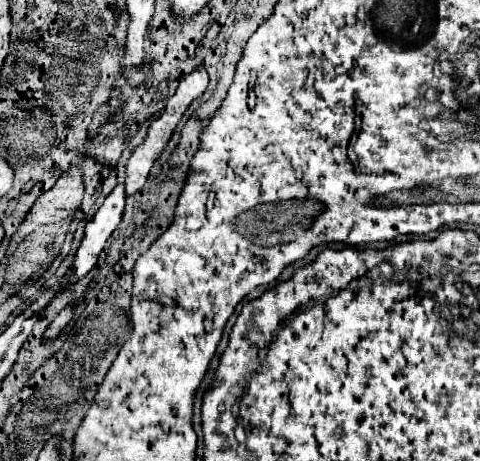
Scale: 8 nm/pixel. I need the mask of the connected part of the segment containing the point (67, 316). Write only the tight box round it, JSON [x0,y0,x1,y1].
[45,308,71,338]

